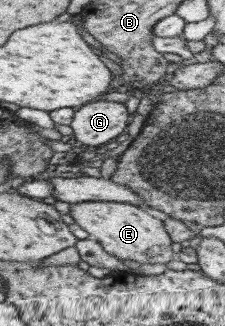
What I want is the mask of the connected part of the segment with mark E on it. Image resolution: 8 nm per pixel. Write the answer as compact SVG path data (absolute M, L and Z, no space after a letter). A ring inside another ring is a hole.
M80 202L70 205L68 214L74 220L76 225L89 234L89 238L93 238L100 243L104 252L120 259L120 260L134 260L140 265L142 264L166 264L174 259L170 244L172 239L164 230L163 221L154 217L145 209L131 206L130 204L118 202Z

